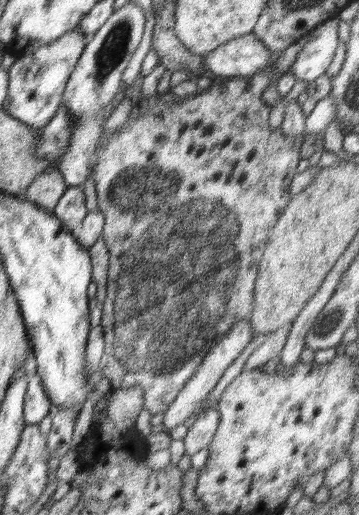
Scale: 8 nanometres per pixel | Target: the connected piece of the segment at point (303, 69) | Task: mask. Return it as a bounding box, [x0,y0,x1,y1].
[289,16,339,82]

